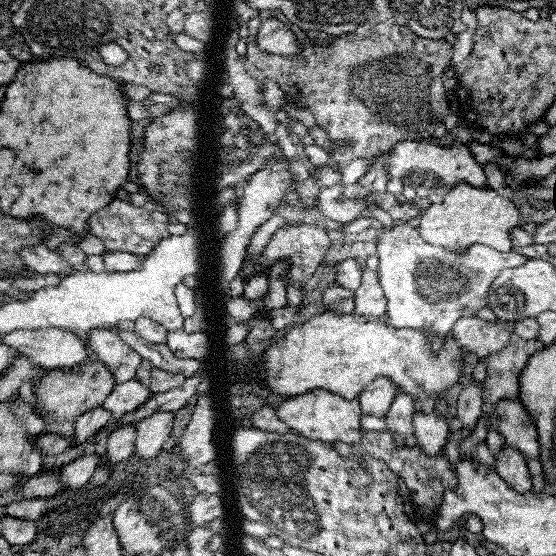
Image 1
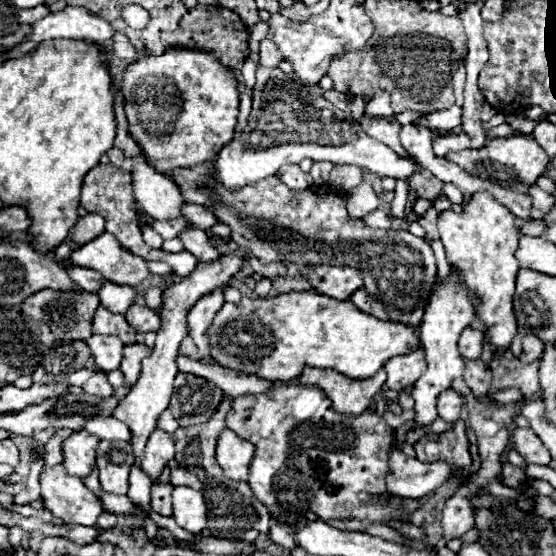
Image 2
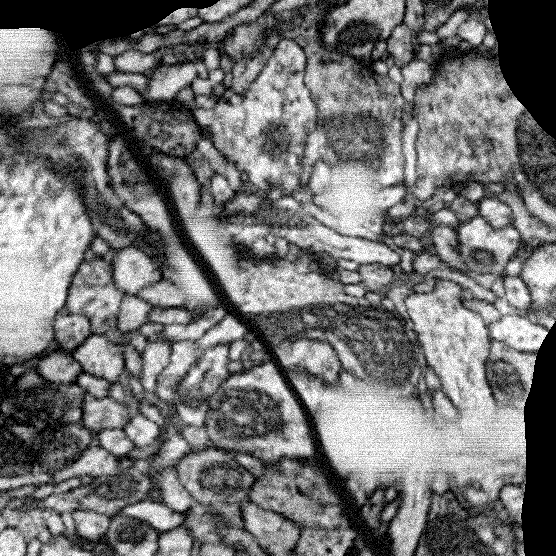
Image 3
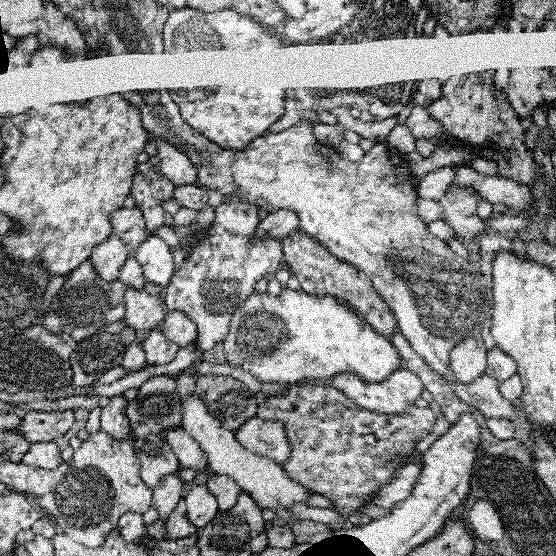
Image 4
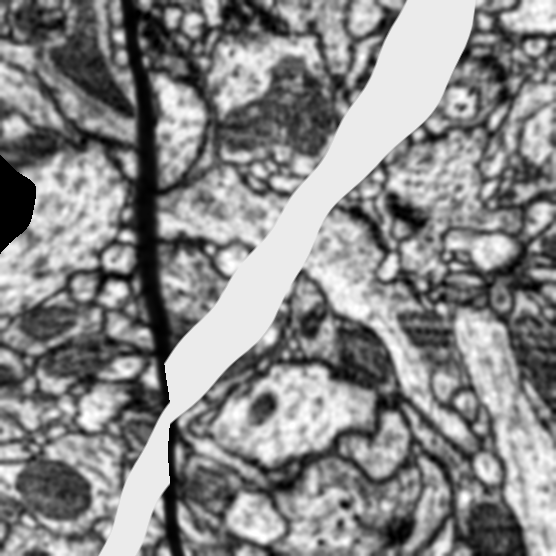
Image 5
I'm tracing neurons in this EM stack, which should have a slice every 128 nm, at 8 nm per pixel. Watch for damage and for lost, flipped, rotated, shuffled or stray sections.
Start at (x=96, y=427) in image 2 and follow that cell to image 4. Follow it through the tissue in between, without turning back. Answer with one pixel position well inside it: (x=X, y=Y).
(x=191, y=456)

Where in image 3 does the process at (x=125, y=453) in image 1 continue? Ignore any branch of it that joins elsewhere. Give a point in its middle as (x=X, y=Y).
(x=97, y=463)

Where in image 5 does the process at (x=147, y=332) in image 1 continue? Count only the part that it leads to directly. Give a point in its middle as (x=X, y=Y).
(x=85, y=284)

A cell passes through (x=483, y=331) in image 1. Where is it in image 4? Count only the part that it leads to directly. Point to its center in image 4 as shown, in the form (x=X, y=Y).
(x=501, y=366)

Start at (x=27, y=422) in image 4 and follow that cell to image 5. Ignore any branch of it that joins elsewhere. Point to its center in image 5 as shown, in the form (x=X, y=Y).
(x=25, y=410)

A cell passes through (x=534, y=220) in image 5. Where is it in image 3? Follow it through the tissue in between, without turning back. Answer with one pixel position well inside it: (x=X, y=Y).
(x=491, y=209)

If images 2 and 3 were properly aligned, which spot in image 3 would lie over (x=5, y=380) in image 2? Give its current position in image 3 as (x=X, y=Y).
(x=1, y=473)

